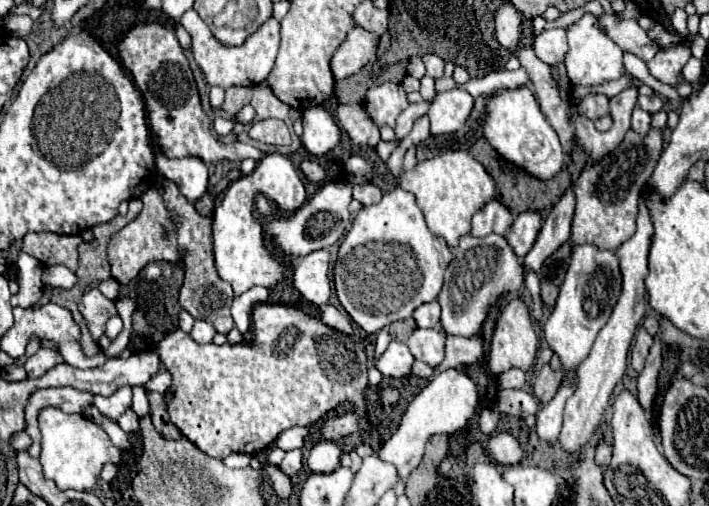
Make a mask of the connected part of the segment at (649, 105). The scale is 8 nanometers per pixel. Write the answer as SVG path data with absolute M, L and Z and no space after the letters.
M640 95L638 97L638 105L644 109L644 111L648 111L648 113L658 113L658 111L662 111L664 109L664 99L660 97L660 95L652 95L652 97L646 97L646 95Z

